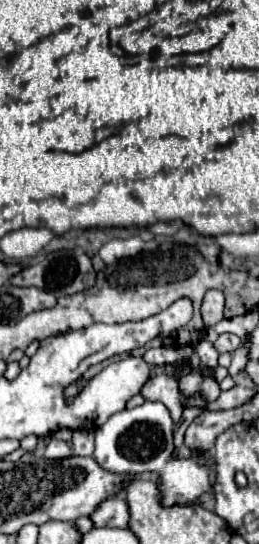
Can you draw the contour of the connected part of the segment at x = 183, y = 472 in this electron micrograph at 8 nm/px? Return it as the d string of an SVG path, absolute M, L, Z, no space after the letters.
M146 401L140 407L120 411L112 415L102 427L96 429L96 451L94 459L98 465L110 473L130 473L130 475L142 475L142 473L156 473L158 475L158 495L160 503L164 507L172 505L196 505L200 497L204 495L214 495L214 483L210 481L214 475L214 459L200 449L194 449L194 455L188 457L178 457L174 455L174 433L172 433L172 417L170 411L166 409L164 403L158 401Z

